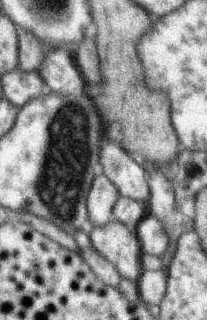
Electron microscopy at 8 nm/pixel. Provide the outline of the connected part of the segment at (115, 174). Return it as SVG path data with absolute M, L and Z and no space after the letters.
M106 142L101 145L100 163L104 166L102 174L115 185L121 197L147 202L149 187L145 168L133 160L127 148Z

